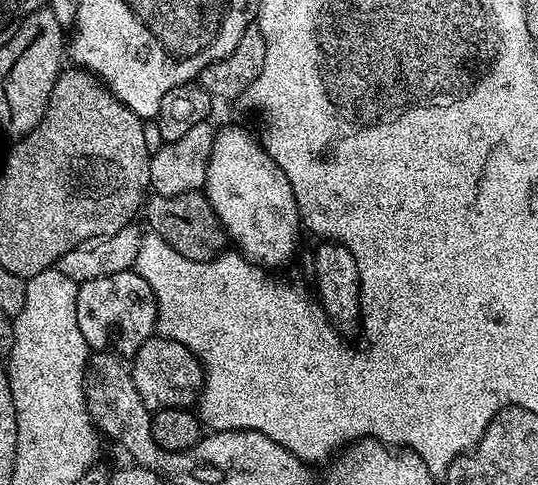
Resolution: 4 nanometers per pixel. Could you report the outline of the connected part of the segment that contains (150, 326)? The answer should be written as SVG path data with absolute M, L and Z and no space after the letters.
M133 269L127 271L119 271L115 275L103 275L99 279L91 279L90 281L80 282L77 290L77 314L79 315L79 331L83 331L83 339L93 351L109 351L120 355L122 358L131 359L139 351L139 347L143 347L143 343L147 343L147 339L154 336L155 326L157 323L157 300L151 291L151 287L147 284L140 275Z

